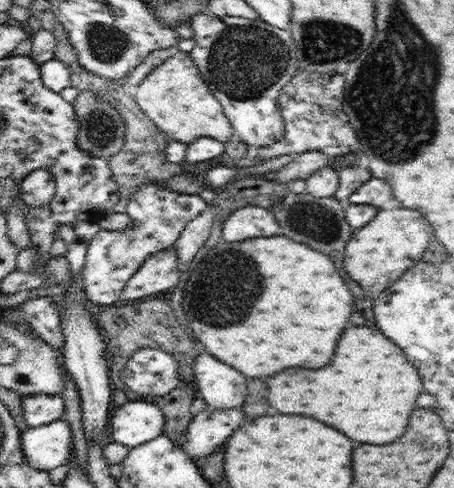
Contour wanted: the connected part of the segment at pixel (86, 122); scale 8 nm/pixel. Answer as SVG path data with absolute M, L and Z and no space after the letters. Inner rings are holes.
M84 90L71 104L75 108L76 118L80 122L77 136L78 146L94 157L106 160L118 154L124 146L126 124L122 120L122 114L112 106L110 100L100 98L100 94L96 94L92 90Z

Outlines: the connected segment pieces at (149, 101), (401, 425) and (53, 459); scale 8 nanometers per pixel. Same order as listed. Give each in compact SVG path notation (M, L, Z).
M177 50L172 57L156 66L137 86L134 99L142 112L170 139L189 145L203 136L223 143L233 138L233 126L189 53Z
M354 326L344 330L338 342L338 350L332 358L332 364L320 370L310 370L310 368L282 370L270 380L268 386L270 386L268 400L272 408L284 414L314 416L320 422L336 426L340 432L344 432L352 440L360 440L368 444L388 444L406 432L408 418L422 390L422 378L416 366L412 366L412 362L406 360L406 354L400 350L400 346L388 340L380 330L372 330L368 326Z
M63 418L21 432L22 450L28 465L44 471L54 470L68 462L72 454L72 430Z

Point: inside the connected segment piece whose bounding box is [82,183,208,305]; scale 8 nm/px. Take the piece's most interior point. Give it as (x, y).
(160, 214)

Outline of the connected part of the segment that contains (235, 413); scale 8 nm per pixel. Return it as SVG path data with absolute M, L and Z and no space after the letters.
M242 406L216 411L204 407L204 410L193 416L182 448L192 459L207 457L232 436L232 432L242 424L242 418Z

